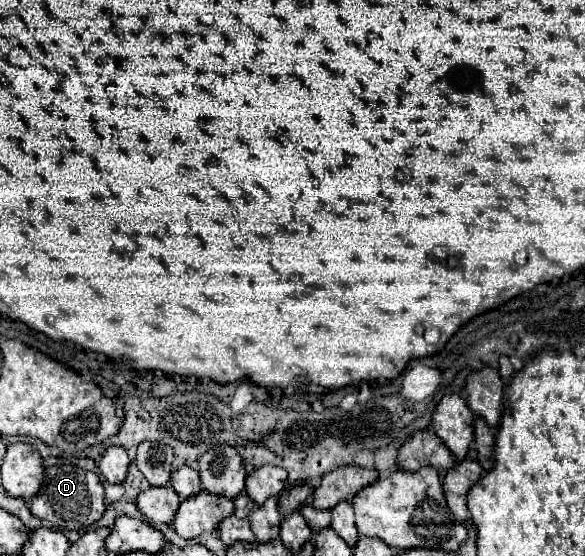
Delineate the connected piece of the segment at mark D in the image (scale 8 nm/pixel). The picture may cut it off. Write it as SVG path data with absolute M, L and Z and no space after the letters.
M54 465L46 469L44 485L40 493L32 497L30 509L36 517L48 519L58 529L88 529L92 527L104 513L104 487L96 473L82 469L82 467L68 467L68 465Z

